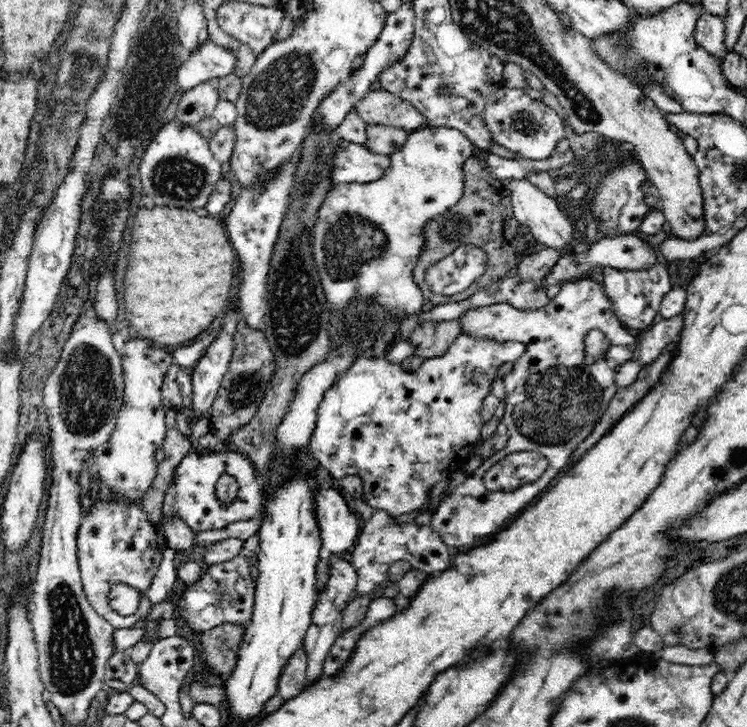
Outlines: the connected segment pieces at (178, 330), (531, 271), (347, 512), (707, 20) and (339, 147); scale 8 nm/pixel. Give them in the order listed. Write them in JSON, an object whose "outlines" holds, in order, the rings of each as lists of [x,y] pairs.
{"outlines":[[[[156,206],[152,210],[140,208],[136,212],[132,224],[128,270],[124,276],[124,310],[130,326],[142,338],[164,346],[188,342],[206,330],[210,322],[228,306],[236,252],[224,228],[222,220],[217,217],[198,216],[192,210],[178,207]]],[[[537,247],[530,254],[521,256],[517,264],[516,274],[520,279],[538,282],[546,279],[554,264],[561,257],[559,250],[548,247]]],[[[318,487],[313,498],[313,509],[324,553],[344,553],[355,545],[363,521],[356,512],[350,510],[340,492],[324,491]]],[[[703,12],[700,14],[698,22],[696,22],[694,37],[696,37],[696,41],[698,41],[698,45],[702,49],[706,49],[708,53],[720,59],[721,68],[721,62],[728,54],[723,45],[725,39],[725,20],[715,14]]],[[[340,138],[336,142],[332,186],[349,182],[366,183],[380,180],[390,168],[390,155],[369,151],[366,146]]]]}

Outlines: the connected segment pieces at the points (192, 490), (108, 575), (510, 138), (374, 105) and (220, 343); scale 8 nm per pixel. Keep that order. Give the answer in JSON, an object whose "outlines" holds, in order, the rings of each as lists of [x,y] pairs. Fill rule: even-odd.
{"outlines":[[[[194,444],[192,450],[180,461],[165,492],[161,522],[163,524],[168,518],[179,518],[194,532],[202,532],[224,528],[231,522],[247,521],[256,517],[264,506],[266,487],[245,454],[225,444],[214,451],[201,450]],[[222,474],[234,476],[240,486],[238,496],[228,506],[223,506],[216,496],[216,482]]],[[[111,496],[108,501],[93,497],[90,511],[83,517],[78,538],[78,561],[85,597],[90,606],[114,628],[132,628],[140,625],[152,608],[152,602],[144,595],[168,548],[161,525],[152,523],[141,503],[124,501]],[[124,583],[135,588],[142,597],[134,614],[122,616],[110,607],[108,592],[112,584]]],[[[501,86],[487,94],[483,119],[494,142],[530,160],[542,160],[554,153],[564,136],[564,123],[542,100],[532,99],[522,89]]],[[[371,90],[355,106],[358,116],[367,125],[389,125],[407,132],[426,125],[425,117],[408,100],[384,90]]],[[[228,310],[228,314],[224,316],[224,322],[222,322],[222,331],[218,334],[218,340],[210,344],[210,347],[207,348],[204,356],[200,358],[196,367],[192,368],[190,371],[193,391],[184,407],[187,407],[187,411],[185,411],[186,417],[188,419],[194,419],[194,423],[202,418],[207,419],[209,417],[208,410],[210,410],[210,406],[212,406],[216,398],[222,377],[227,373],[228,364],[230,364],[230,360],[232,360],[232,354],[234,352],[233,334],[236,332],[238,322],[242,319],[243,317],[240,312],[232,314],[232,312]]]]}

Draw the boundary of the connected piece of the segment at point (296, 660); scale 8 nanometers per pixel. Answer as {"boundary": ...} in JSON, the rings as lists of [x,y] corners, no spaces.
{"boundary":[[[300,646],[286,662],[278,680],[278,692],[283,699],[294,698],[300,694],[305,686],[307,669],[307,656],[303,646]]]}

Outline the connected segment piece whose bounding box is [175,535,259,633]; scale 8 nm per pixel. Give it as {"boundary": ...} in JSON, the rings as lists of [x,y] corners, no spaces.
{"boundary":[[[259,535],[250,536],[236,558],[214,566],[204,566],[203,575],[196,582],[185,584],[185,589],[180,594],[179,606],[175,610],[180,625],[186,624],[188,628],[200,633],[224,622],[233,622],[238,626],[247,625],[253,615],[256,588],[250,572],[250,557],[258,548]]]}

